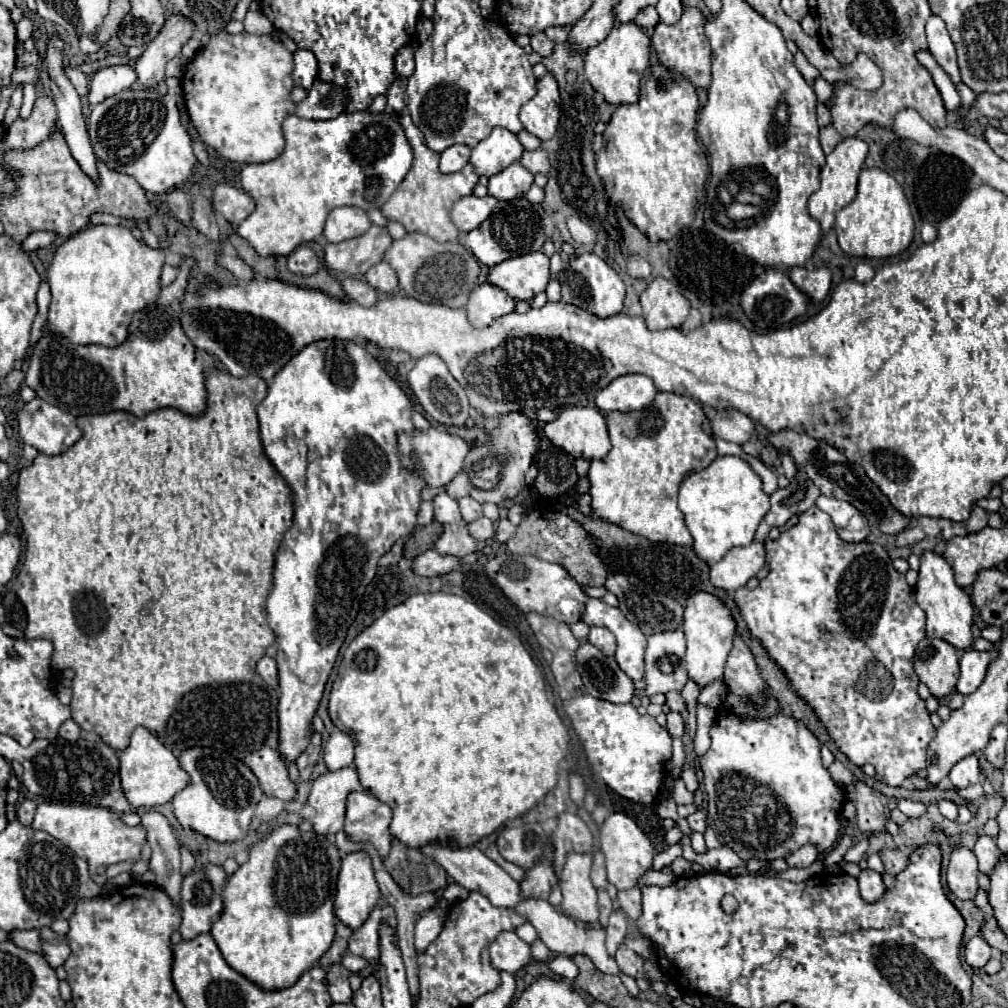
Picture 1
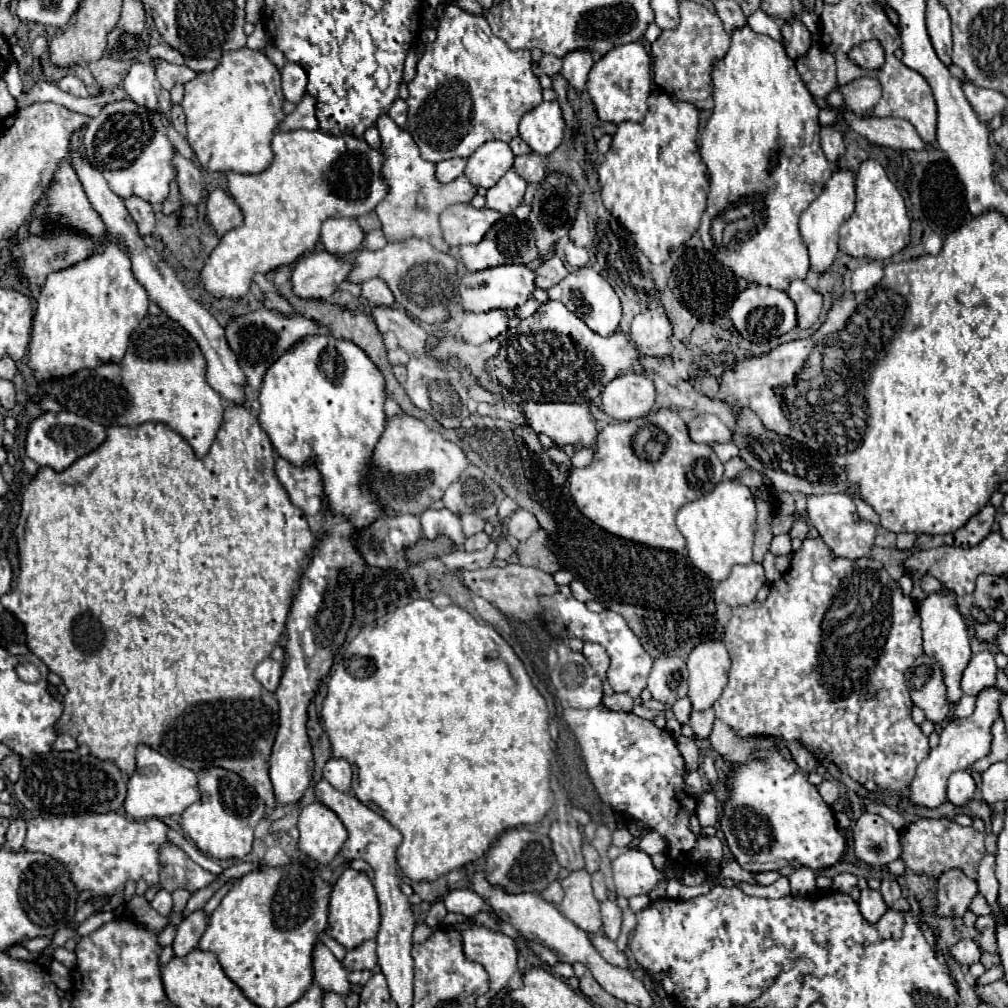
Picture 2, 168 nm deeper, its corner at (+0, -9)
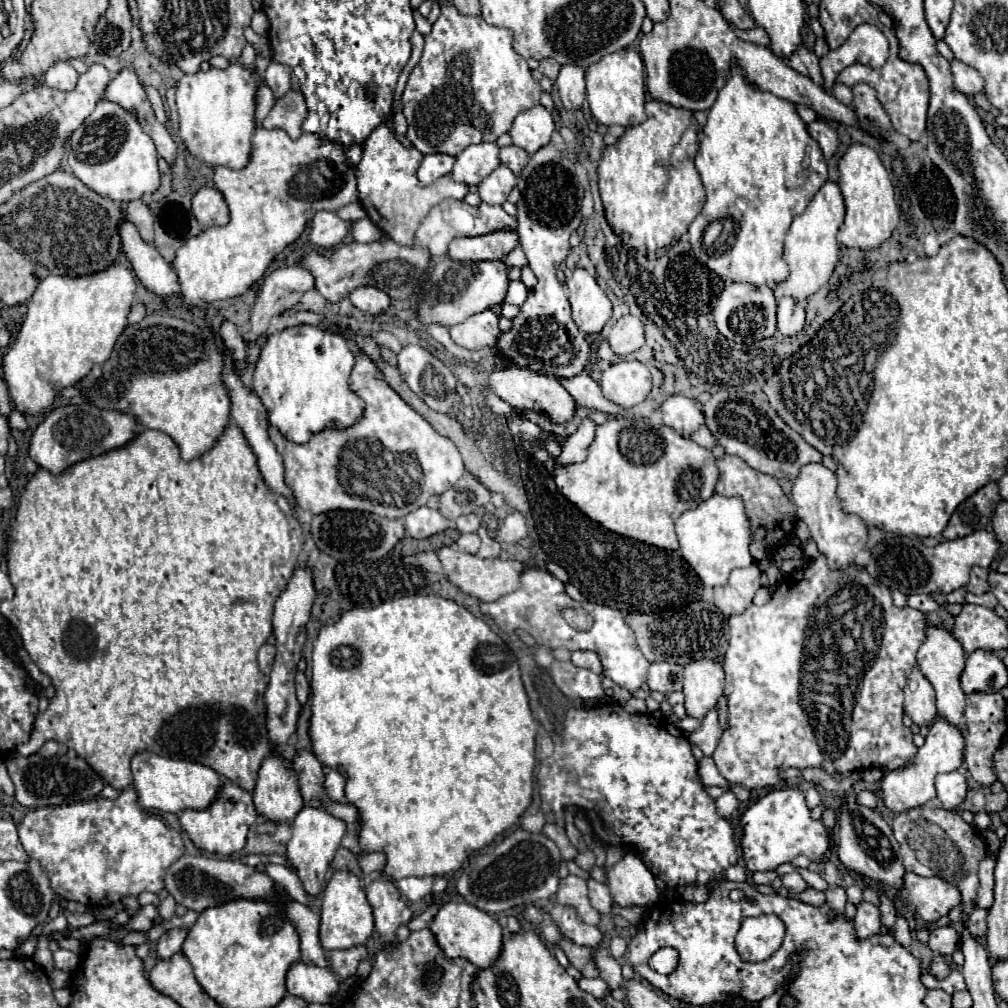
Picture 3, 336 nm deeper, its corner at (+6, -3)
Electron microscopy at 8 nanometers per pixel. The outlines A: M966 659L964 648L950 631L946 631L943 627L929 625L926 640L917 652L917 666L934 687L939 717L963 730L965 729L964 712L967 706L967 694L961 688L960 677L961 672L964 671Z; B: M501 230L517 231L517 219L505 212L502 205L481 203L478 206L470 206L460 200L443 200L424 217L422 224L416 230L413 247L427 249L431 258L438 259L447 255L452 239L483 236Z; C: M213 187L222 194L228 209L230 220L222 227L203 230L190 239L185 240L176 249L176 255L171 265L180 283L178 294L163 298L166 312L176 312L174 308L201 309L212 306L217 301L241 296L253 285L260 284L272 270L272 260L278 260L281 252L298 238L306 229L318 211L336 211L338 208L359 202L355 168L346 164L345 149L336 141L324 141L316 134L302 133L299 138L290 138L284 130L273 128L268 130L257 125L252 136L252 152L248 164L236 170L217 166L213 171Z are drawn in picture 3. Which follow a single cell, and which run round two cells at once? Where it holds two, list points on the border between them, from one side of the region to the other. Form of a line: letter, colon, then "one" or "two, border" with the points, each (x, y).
A: one
B: one
C: one

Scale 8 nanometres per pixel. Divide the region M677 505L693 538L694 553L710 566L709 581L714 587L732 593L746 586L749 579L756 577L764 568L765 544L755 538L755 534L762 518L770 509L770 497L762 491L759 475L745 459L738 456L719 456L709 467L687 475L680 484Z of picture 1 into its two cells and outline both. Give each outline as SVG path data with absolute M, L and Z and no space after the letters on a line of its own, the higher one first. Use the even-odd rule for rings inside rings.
M719 456L709 467L698 469L684 478L677 505L693 538L694 553L711 566L721 561L730 549L752 543L762 518L770 509L770 497L762 491L759 475L745 459Z
M755 538L747 547L734 547L726 553L724 558L710 566L709 581L718 589L732 593L740 587L746 586L749 579L756 577L766 562L765 544Z

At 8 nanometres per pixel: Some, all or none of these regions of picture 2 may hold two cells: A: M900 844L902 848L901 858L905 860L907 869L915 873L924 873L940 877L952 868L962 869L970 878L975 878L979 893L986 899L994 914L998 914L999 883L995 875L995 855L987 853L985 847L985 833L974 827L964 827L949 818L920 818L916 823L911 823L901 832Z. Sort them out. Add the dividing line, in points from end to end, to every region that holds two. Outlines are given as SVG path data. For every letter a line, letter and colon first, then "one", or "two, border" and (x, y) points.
A: two, border (986, 853), (979, 860), (976, 878)

